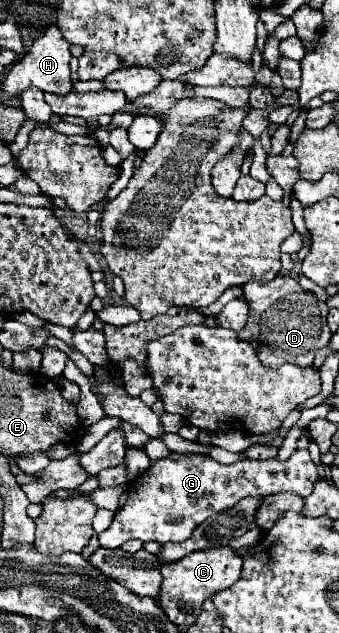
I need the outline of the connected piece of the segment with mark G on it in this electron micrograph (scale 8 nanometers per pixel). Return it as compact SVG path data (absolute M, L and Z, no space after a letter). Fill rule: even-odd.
M295 450L285 462L271 460L241 460L231 466L221 466L209 456L199 454L169 454L157 460L129 486L127 502L115 512L113 524L99 534L103 548L119 548L131 538L143 542L183 542L209 516L233 508L245 496L269 496L281 490L297 492L307 498L313 484L319 480L317 466L311 462L309 450Z

